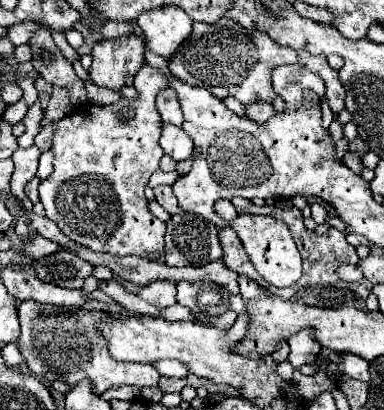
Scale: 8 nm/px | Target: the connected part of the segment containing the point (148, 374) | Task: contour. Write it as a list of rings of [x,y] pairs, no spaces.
[[[34,300],[18,304],[18,320],[20,320],[20,340],[18,350],[22,352],[30,372],[40,380],[62,380],[68,386],[78,384],[88,378],[94,384],[94,392],[102,394],[112,386],[156,386],[160,374],[150,364],[136,362],[116,362],[106,348],[104,336],[100,336],[98,326],[104,318],[110,318],[104,312],[90,312],[82,308],[62,308],[58,310],[54,304],[38,304]]]

